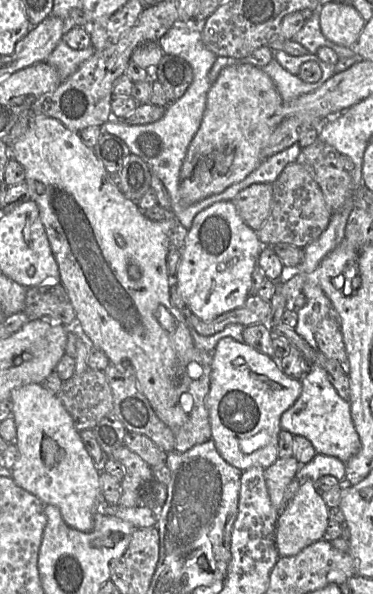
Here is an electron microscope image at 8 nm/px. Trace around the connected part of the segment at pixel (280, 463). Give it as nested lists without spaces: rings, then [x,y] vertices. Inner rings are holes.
[[[294,456],[278,458],[264,472],[271,502],[279,513],[286,507],[285,491],[300,467],[301,464]]]

